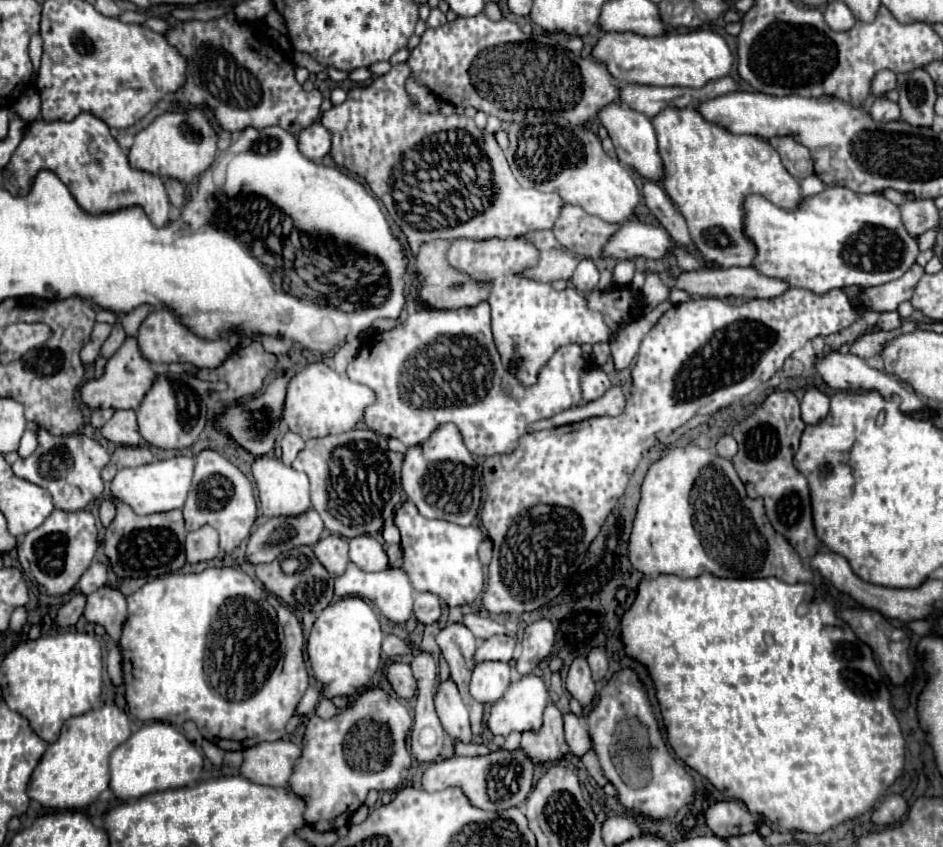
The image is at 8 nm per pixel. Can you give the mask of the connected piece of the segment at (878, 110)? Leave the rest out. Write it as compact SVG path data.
M879 97L871 105L871 117L875 121L895 121L895 119L901 117L901 109L899 109L897 103L889 101L887 97Z

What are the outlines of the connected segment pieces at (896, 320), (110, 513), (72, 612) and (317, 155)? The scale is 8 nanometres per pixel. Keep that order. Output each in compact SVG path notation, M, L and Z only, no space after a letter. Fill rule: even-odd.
M889 311L889 313L881 313L879 319L877 319L877 325L883 329L883 331L891 331L891 329L897 329L901 327L903 319L897 311Z
M107 499L107 501L103 501L99 505L99 517L101 517L103 527L107 527L113 521L113 517L115 517L115 505L111 503L111 499Z
M77 593L71 597L71 601L67 601L55 615L55 621L53 625L55 627L71 627L77 623L77 619L81 617L83 613L83 607L85 607L85 595Z
M319 121L303 129L297 135L297 141L299 141L301 153L313 161L321 161L331 149L331 135Z

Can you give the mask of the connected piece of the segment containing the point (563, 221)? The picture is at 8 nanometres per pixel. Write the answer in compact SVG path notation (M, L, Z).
M565 205L555 221L553 233L569 251L593 261L601 261L605 259L603 249L617 229L621 229L621 225L609 225L599 217L587 215L581 207Z

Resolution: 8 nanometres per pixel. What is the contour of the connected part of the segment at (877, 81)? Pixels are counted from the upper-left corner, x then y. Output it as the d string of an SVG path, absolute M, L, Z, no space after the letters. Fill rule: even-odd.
M879 71L871 81L871 93L875 97L879 97L879 95L885 95L887 91L895 89L895 85L897 85L897 77L893 71Z

